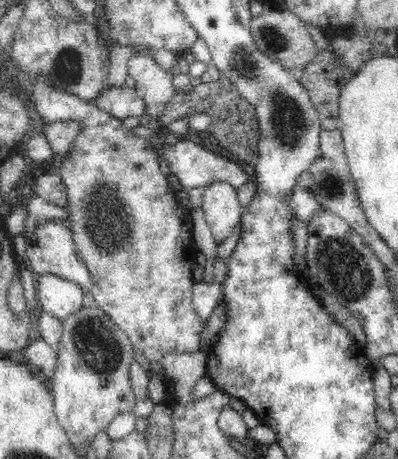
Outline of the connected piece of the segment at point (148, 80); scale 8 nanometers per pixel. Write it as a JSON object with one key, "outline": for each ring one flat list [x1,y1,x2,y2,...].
{"outline":[[136,52,128,60,127,67,128,75,135,80,134,87,138,96,144,100,145,111,142,116,146,121,155,122,178,92,172,84,172,73,164,72,151,54,145,52]]}

